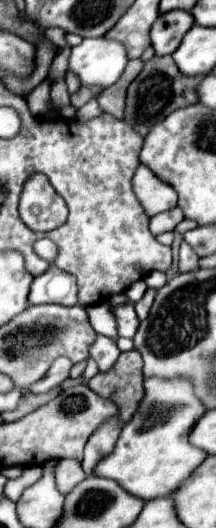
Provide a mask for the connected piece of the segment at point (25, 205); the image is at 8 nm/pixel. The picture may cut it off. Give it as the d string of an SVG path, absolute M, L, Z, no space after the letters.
M32 175L23 186L18 211L20 219L32 231L52 231L66 223L68 207L64 199L50 187L44 175Z

